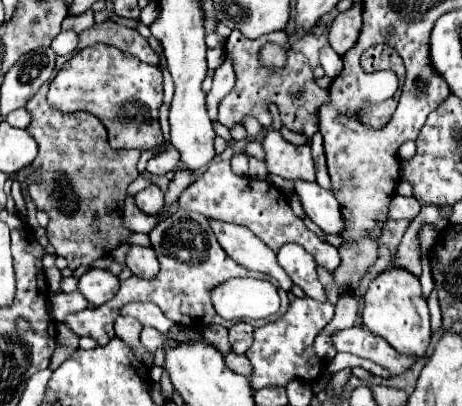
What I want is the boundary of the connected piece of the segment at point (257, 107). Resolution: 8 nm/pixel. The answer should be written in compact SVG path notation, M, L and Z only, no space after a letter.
M232 30L232 34L226 38L224 50L232 54L232 62L234 62L234 72L236 72L236 86L232 88L232 92L228 96L222 98L220 106L218 106L218 120L224 126L232 126L236 122L242 122L242 116L250 114L254 116L262 126L270 126L272 118L270 118L270 104L276 104L282 116L282 124L288 130L298 130L304 132L308 138L318 130L318 118L314 118L318 114L318 108L326 102L326 90L322 90L312 74L312 68L308 64L308 58L298 52L292 50L288 52L288 62L286 68L282 68L280 72L272 72L264 66L258 64L258 50L266 44L266 42L276 42L276 44L288 44L288 34L284 30L278 32L270 32L266 36L260 36L258 40L246 40L246 36L242 36L242 32Z

